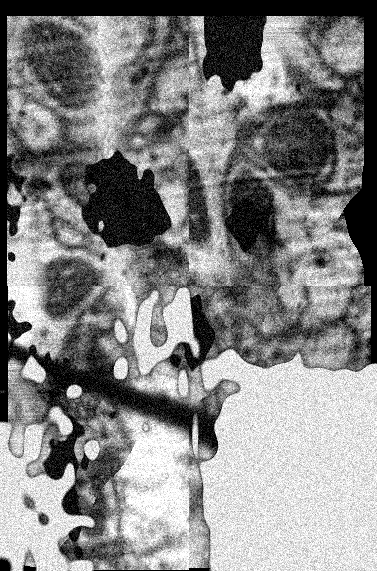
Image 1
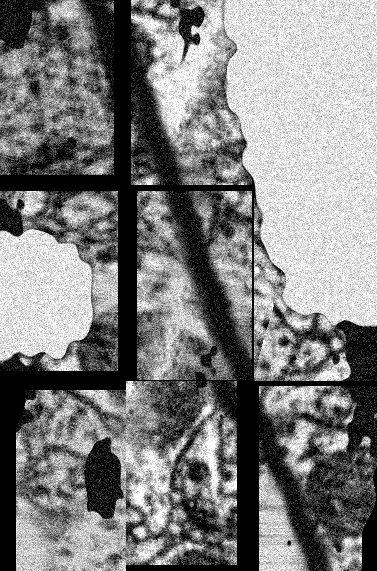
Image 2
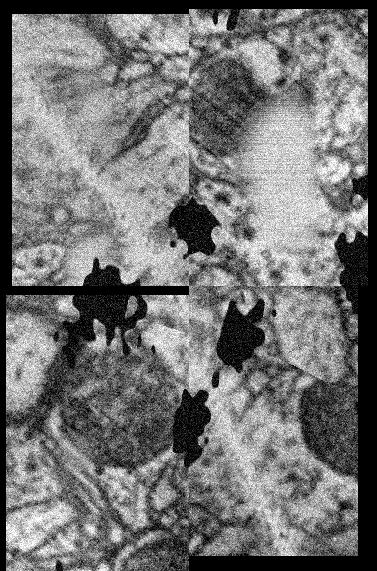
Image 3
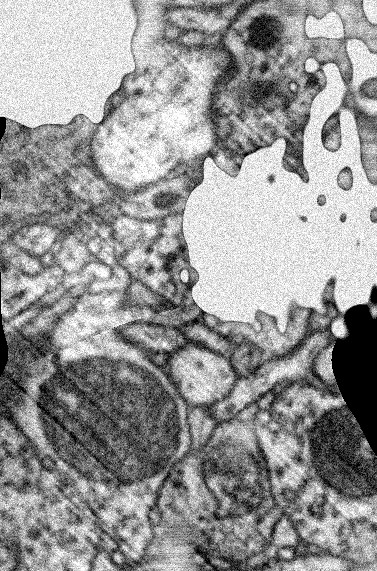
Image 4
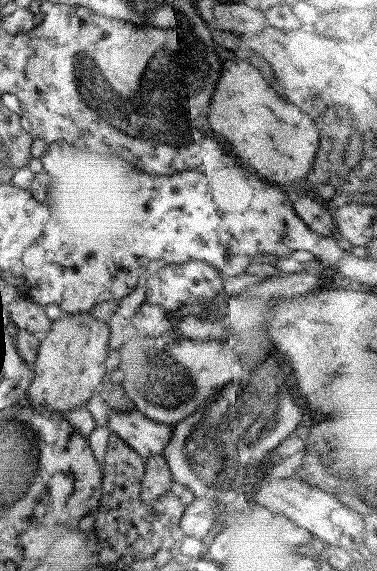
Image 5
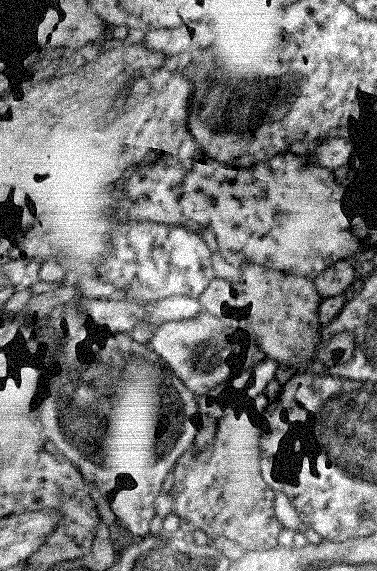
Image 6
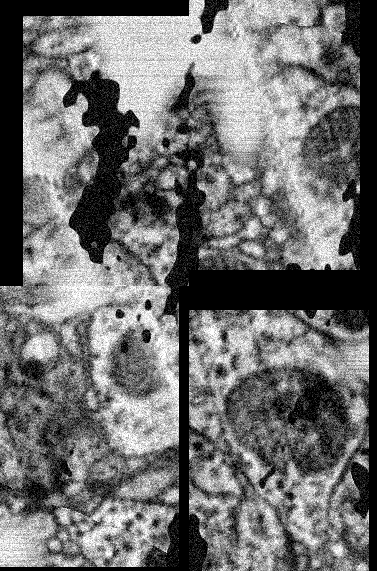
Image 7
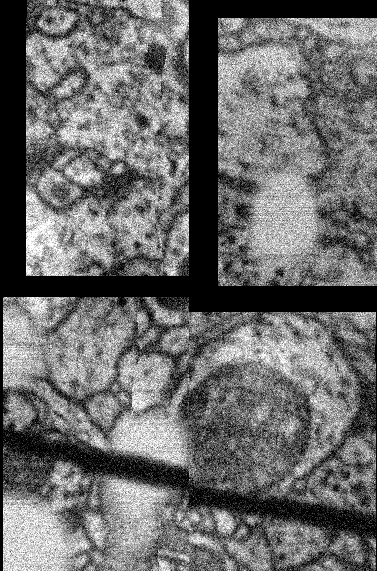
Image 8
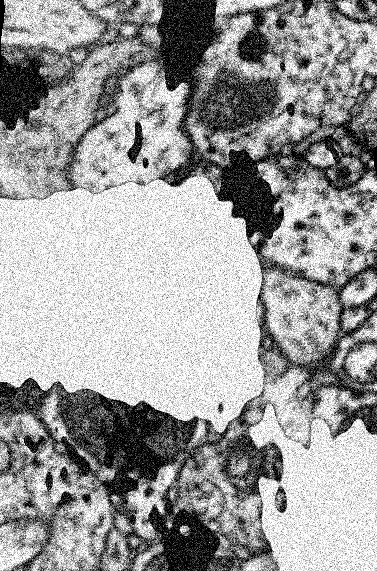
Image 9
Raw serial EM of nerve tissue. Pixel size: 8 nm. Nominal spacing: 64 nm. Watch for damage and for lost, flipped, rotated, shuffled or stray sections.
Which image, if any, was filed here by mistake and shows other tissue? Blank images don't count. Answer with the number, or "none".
1

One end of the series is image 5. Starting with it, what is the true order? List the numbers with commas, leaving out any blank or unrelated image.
5, 3, 6, 9, 4, 8, 2, 7

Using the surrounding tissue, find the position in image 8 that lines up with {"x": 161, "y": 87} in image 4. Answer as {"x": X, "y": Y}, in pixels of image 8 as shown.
{"x": 264, "y": 95}

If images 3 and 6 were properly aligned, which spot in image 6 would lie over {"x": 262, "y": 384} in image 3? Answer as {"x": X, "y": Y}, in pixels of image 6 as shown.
{"x": 280, "y": 393}

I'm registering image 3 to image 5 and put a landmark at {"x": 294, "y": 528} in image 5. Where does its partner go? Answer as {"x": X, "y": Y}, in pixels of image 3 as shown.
{"x": 57, "y": 540}

